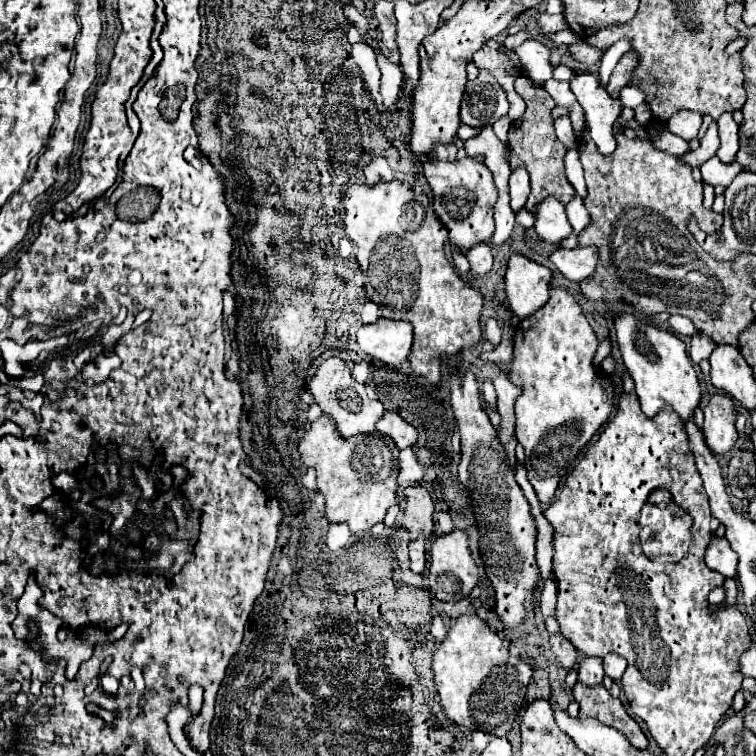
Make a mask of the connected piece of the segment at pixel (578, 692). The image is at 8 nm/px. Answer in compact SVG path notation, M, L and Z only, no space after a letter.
M576 682L572 694L574 694L574 700L580 704L578 718L596 718L602 724L622 732L634 748L638 750L648 748L648 738L640 730L638 722L632 716L628 716L622 702L618 698L612 698L602 684L590 688L590 686L584 686L582 682Z

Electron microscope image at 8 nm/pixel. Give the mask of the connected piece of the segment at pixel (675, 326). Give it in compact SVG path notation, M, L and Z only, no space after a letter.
M670 316L668 324L670 324L670 330L674 334L680 334L680 336L692 336L696 332L694 324L688 318L684 318L684 316Z

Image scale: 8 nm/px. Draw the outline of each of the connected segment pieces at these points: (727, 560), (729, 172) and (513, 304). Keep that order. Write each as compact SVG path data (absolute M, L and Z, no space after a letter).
M712 534L712 540L706 548L706 564L712 570L730 578L730 576L736 576L736 562L738 562L738 556L734 554L726 538L718 538L716 534Z
M713 156L700 166L702 181L712 186L729 186L734 178L743 171L738 162L723 163L717 156Z
M522 254L510 256L504 282L506 282L510 308L518 318L526 318L534 314L548 302L550 280L552 280L552 272L546 266Z

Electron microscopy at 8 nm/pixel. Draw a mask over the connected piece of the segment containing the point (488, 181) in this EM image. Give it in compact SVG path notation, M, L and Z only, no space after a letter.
M462 158L458 162L426 162L424 176L434 194L434 212L438 220L448 228L448 238L454 248L462 254L480 242L490 242L494 234L492 208L496 204L496 186L492 182L490 170L476 162L474 158Z

